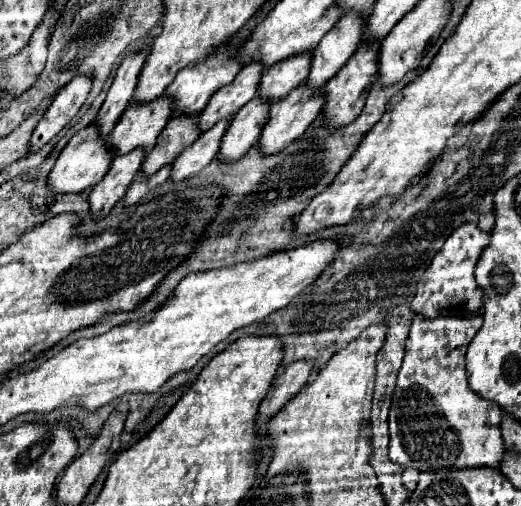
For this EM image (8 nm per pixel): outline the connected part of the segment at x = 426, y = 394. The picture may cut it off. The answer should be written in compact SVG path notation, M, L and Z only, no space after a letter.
M414 316L412 326L410 326L410 336L406 340L406 356L398 374L398 384L394 390L394 398L392 398L392 408L390 408L390 460L400 464L400 466L410 466L416 468L420 472L438 472L438 470L464 470L464 468L498 468L502 458L504 458L504 442L502 442L502 434L500 434L500 422L502 422L502 410L496 408L496 404L488 402L488 400L480 400L480 396L476 396L470 388L468 388L468 380L466 380L466 370L464 370L464 360L466 360L466 348L472 342L472 338L476 336L476 332L482 326L482 316L476 318L458 318L458 316L438 316L438 318L424 318L424 316Z

